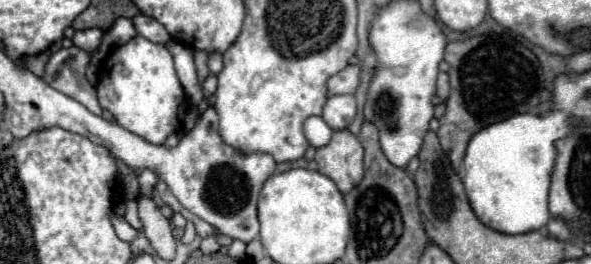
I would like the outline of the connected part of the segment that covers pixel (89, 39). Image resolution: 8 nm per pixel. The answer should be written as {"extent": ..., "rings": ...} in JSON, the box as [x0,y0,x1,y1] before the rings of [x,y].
{"extent":[73,29,101,51],"rings":[[[85,29],[85,31],[77,31],[73,35],[73,45],[85,51],[95,51],[101,43],[101,29]]]}

